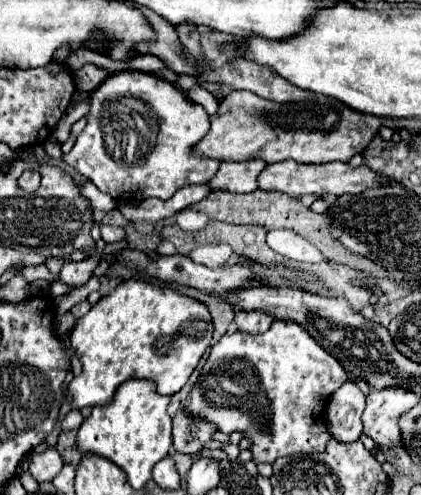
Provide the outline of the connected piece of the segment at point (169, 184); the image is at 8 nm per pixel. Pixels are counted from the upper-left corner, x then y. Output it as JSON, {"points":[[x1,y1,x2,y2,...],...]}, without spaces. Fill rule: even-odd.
{"points":[[118,72,106,78,104,84,92,92,90,110,86,114,86,128,78,136,70,154,63,155,63,161,94,182,100,192,110,194,118,202,138,204,146,198,168,200,176,190,188,184,206,184,216,174,220,162,192,154,192,146,208,130,210,120,206,110,192,102,184,90,152,74]]}

